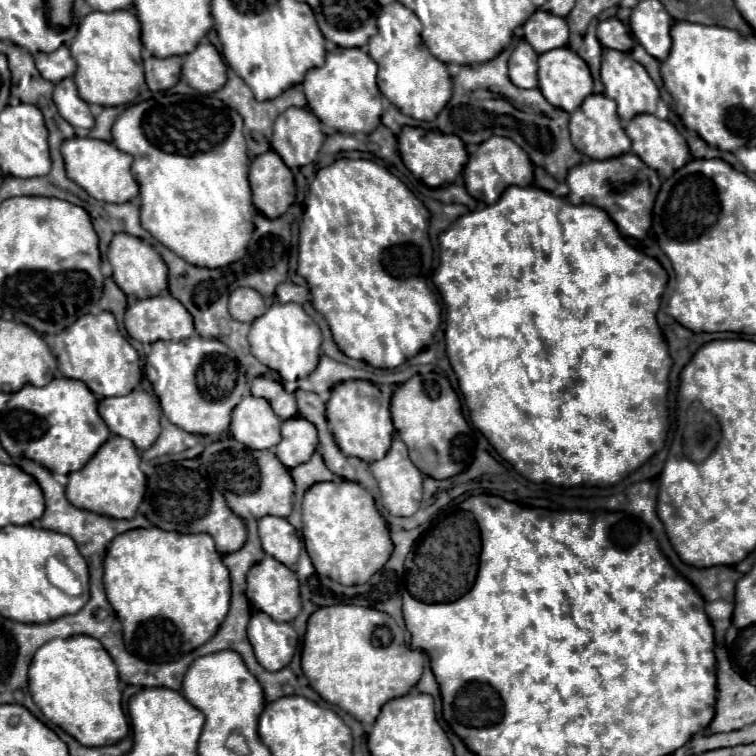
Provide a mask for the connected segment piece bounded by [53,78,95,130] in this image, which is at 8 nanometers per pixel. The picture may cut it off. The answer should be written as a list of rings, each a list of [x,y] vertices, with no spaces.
[[[65,78],[61,82],[55,84],[53,90],[53,102],[57,106],[57,110],[61,112],[61,116],[75,128],[93,128],[95,120],[91,116],[89,104],[85,100],[79,98],[77,94],[77,86],[73,82],[73,78]]]

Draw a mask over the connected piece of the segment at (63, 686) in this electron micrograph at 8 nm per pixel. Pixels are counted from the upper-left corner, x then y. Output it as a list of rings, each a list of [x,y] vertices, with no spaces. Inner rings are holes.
[[[71,636],[67,640],[57,638],[43,644],[35,652],[33,662],[29,666],[29,690],[33,702],[41,708],[43,716],[67,734],[71,734],[83,746],[111,746],[129,734],[129,722],[121,706],[117,668],[109,652],[105,652],[103,644],[91,636]]]

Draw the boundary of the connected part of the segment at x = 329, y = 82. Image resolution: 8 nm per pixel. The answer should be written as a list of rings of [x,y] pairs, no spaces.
[[[337,48],[327,52],[321,68],[311,68],[303,80],[307,106],[325,124],[343,134],[369,134],[381,124],[381,92],[377,88],[377,64],[361,48]]]

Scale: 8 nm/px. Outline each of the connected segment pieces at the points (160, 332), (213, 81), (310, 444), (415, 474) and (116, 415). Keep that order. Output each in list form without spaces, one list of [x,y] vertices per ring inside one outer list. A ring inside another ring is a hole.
[[[171,294],[145,298],[145,300],[131,300],[129,308],[125,312],[125,328],[127,328],[131,338],[135,338],[143,344],[151,344],[157,340],[185,340],[185,338],[195,334],[193,316]]]
[[[203,42],[183,58],[183,78],[197,92],[209,94],[227,82],[227,66],[215,46]]]
[[[301,416],[285,420],[281,426],[281,436],[283,440],[277,444],[275,454],[287,468],[295,468],[297,464],[309,460],[317,448],[317,428]]]
[[[395,438],[385,458],[371,464],[383,506],[393,516],[413,516],[421,504],[423,474],[409,460],[403,440]]]
[[[133,390],[119,398],[103,398],[99,414],[113,434],[131,440],[139,450],[149,448],[161,432],[161,406],[155,396],[143,390]]]

